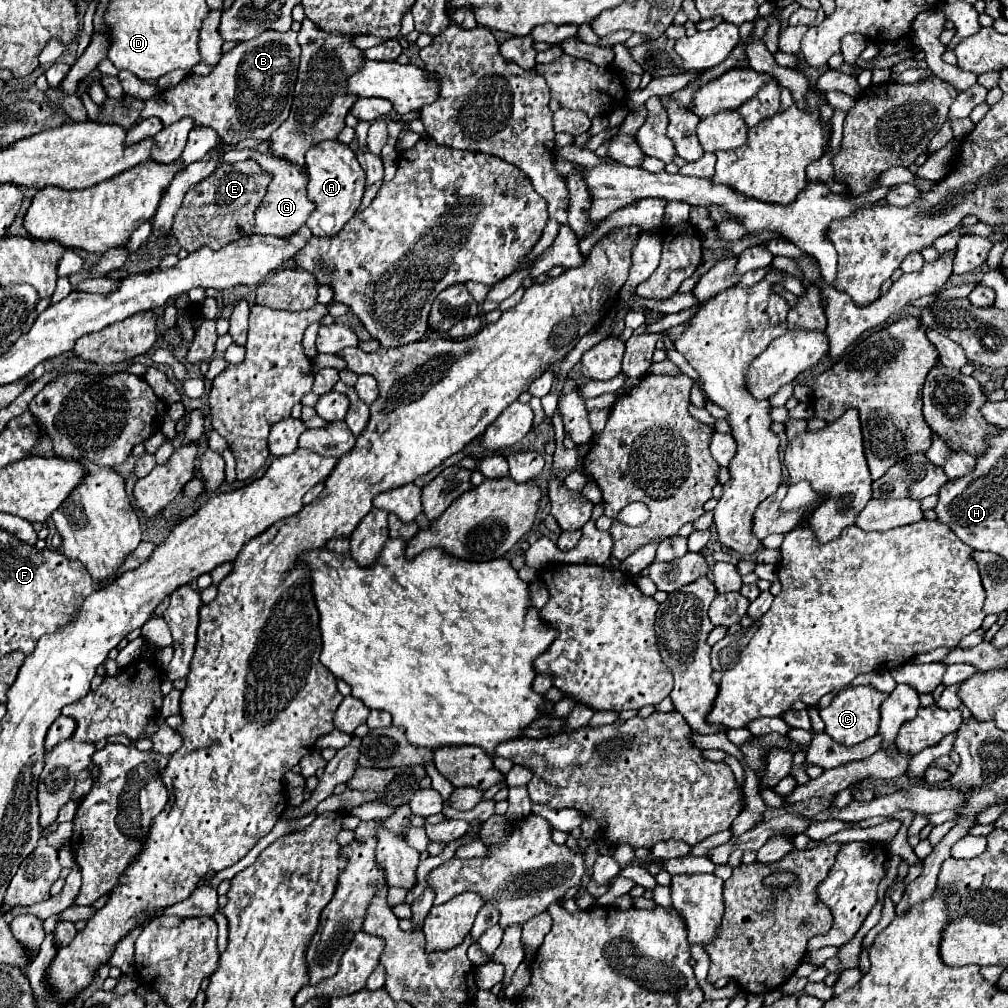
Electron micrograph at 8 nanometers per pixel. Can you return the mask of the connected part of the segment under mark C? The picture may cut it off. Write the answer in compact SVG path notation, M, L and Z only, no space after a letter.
M847 687L831 701L829 707L821 709L819 715L825 721L825 733L841 743L841 745L857 745L865 739L871 739L877 735L879 729L879 707L885 701L885 693L879 693L873 687Z

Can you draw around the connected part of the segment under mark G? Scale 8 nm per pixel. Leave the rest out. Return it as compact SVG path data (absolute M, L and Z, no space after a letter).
M271 153L267 155L253 155L253 159L273 175L271 185L267 187L265 197L261 199L255 219L253 219L253 233L255 235L272 235L273 237L289 237L295 233L301 225L305 225L309 213L315 209L315 205L307 199L307 173L303 169L297 169L297 165L289 165L289 161L275 159Z

